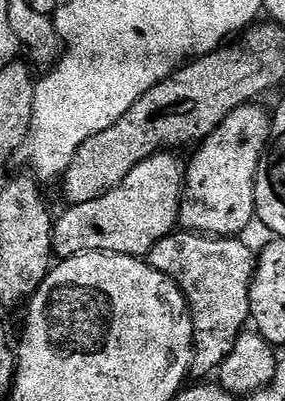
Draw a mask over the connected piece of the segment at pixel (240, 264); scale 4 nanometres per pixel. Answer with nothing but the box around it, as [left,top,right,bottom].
[147,231,257,379]

